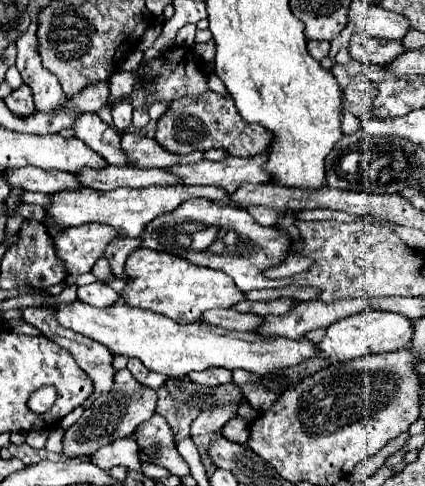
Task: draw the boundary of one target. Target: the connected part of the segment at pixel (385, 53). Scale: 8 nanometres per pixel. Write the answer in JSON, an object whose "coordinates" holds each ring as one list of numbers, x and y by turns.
{"coordinates":[[354,32,348,50,362,64,386,64,404,52,400,42,376,42,376,38,358,32]]}

